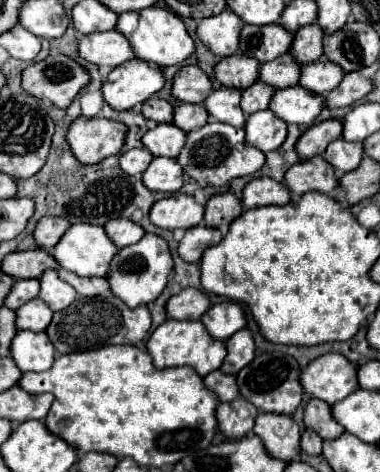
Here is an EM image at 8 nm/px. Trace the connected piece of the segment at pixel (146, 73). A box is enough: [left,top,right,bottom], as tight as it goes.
[103,58,165,110]

